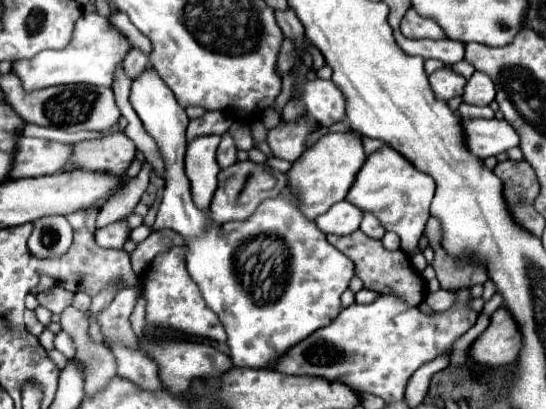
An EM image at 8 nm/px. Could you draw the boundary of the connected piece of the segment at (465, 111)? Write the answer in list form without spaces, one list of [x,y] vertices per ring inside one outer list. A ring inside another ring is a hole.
[[[465,102],[459,106],[459,114],[465,120],[471,120],[471,118],[493,118],[493,110],[489,106],[471,106],[471,104],[465,104]]]

